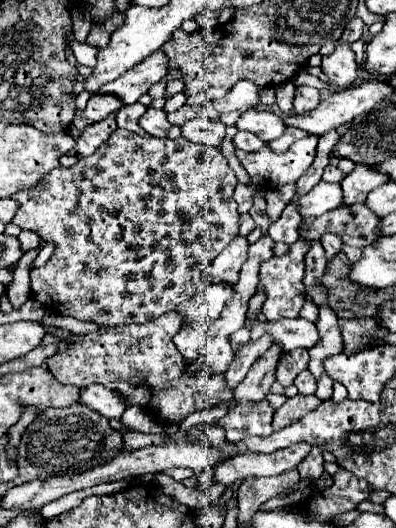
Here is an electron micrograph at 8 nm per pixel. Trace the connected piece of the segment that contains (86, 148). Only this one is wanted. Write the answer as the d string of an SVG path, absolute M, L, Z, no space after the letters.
M110 114L110 116L104 118L102 122L96 122L96 124L88 126L88 128L80 134L80 138L76 140L76 146L70 150L70 154L80 156L80 158L94 154L94 152L98 150L98 146L104 144L116 128L118 128L118 124L116 124L116 116L114 116L114 114Z

